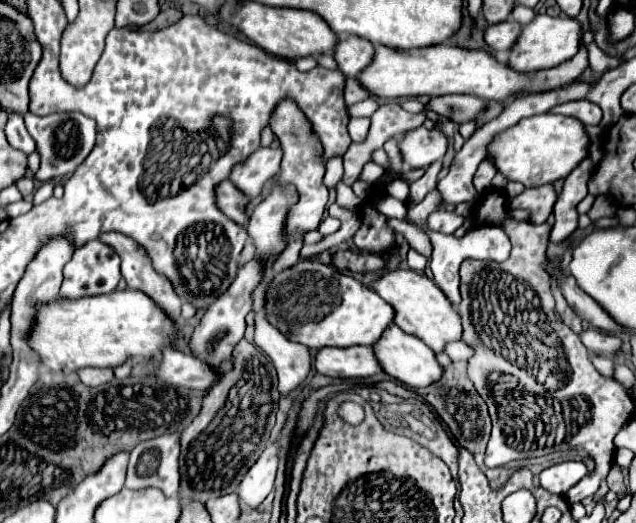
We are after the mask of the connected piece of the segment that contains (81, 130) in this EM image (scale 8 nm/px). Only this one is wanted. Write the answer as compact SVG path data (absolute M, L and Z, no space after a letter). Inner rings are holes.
M25 112L23 118L25 118L25 126L27 126L29 134L37 142L37 152L41 154L41 168L35 174L35 178L41 182L65 178L65 176L73 174L95 146L97 126L91 118L87 118L79 112L71 112L71 114L59 112L59 114L49 114L49 116L35 116L33 112ZM69 122L71 122L71 134L69 134Z

